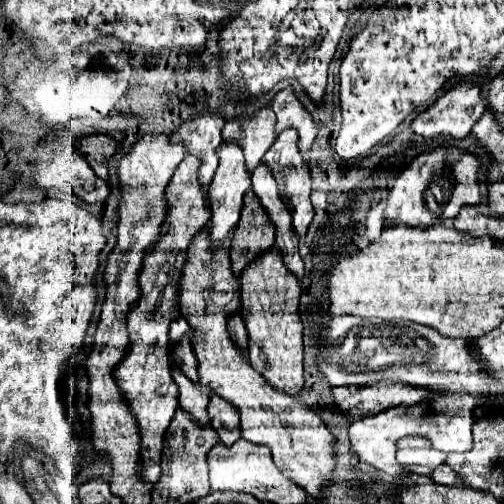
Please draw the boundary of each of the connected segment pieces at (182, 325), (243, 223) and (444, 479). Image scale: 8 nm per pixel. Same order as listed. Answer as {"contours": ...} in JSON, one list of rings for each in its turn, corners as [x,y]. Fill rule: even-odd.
{"contours":[[[[180,317],[180,319],[176,319],[172,325],[170,325],[170,341],[180,341],[182,337],[190,337],[192,335],[192,329],[190,329],[190,325]]],[[[248,191],[244,195],[242,215],[234,229],[232,247],[230,247],[232,271],[236,273],[236,277],[256,257],[256,253],[262,253],[274,247],[274,233],[276,233],[276,227],[272,227],[268,213],[264,211],[264,207],[260,207],[256,193]]],[[[446,465],[436,467],[434,473],[432,473],[432,479],[434,479],[436,483],[442,483],[442,485],[464,485],[464,481],[460,479],[460,475],[456,475],[456,473],[454,473],[450,467],[446,467]]]]}

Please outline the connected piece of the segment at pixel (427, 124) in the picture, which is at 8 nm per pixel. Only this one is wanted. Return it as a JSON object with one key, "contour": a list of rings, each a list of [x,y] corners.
{"contour":[[[458,81],[434,105],[430,105],[424,113],[420,113],[412,121],[412,131],[426,139],[434,139],[434,137],[442,137],[442,135],[448,135],[454,139],[464,139],[470,133],[472,125],[478,123],[478,119],[482,117],[482,113],[488,107],[488,101],[482,99],[480,91],[482,91],[482,85],[478,81]]]}

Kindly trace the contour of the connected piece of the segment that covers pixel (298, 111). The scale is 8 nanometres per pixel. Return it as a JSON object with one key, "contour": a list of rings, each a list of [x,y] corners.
{"contour":[[[284,87],[274,95],[272,111],[278,117],[276,133],[280,133],[286,127],[296,127],[298,133],[300,133],[298,147],[300,147],[302,153],[308,151],[312,147],[312,141],[314,141],[316,133],[318,133],[318,127],[316,127],[314,117],[302,105],[302,101],[298,99],[298,95],[294,93],[292,87]]]}

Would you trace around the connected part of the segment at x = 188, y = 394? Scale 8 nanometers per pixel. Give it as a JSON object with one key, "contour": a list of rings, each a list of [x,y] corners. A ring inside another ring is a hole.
{"contour":[[[174,369],[174,381],[180,389],[180,407],[182,411],[194,415],[200,423],[208,423],[208,399],[210,399],[210,389],[192,383],[188,377],[184,377],[180,371]]]}

